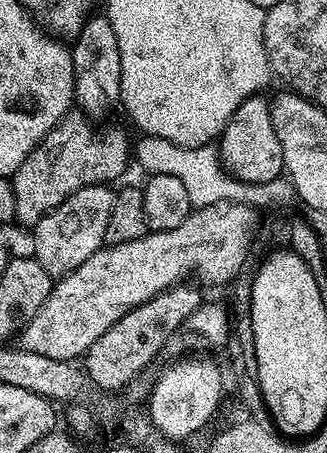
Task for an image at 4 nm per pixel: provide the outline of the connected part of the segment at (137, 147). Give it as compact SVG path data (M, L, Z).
M140 136L133 145L133 161L144 169L147 175L173 175L181 179L185 192L189 194L189 203L197 209L229 203L230 205L250 205L256 211L263 209L283 209L286 205L296 204L295 186L290 180L280 179L254 185L239 181L229 173L219 157L218 148L214 144L201 147L181 147L177 143L169 143L169 139Z

